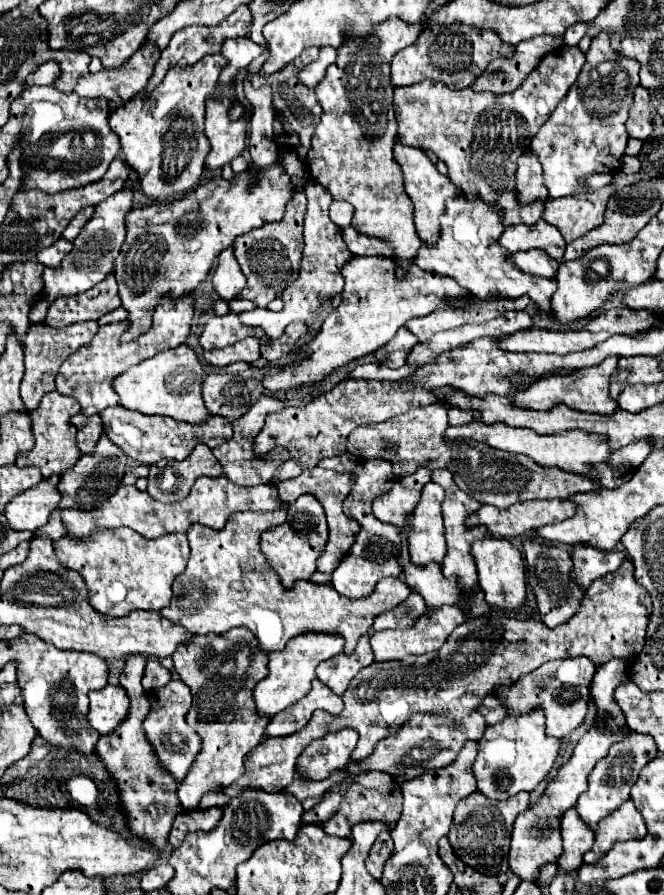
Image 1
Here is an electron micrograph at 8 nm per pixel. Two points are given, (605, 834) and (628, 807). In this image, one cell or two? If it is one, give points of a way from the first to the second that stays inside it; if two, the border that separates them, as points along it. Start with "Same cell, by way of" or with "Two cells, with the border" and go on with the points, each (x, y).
Same cell, by way of (620, 823)

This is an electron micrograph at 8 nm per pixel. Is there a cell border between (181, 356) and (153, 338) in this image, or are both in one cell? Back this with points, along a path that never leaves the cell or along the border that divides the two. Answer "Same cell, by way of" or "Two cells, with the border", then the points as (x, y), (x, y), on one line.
Two cells, with the border (168, 349), (175, 349), (180, 345), (185, 345)

